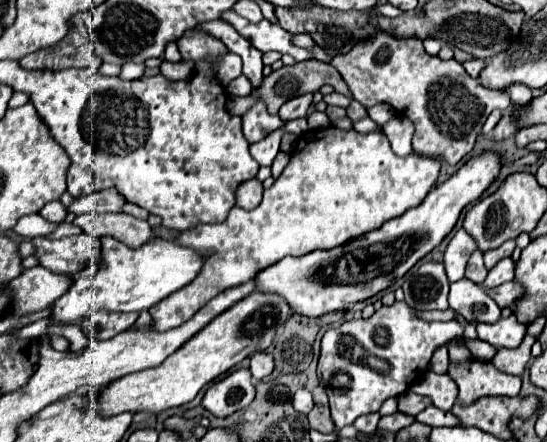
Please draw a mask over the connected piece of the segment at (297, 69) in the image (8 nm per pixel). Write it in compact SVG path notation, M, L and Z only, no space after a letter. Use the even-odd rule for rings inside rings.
M305 60L305 62L297 62L297 64L293 64L293 66L283 66L281 70L271 72L267 78L263 78L263 84L261 84L255 92L251 92L249 96L245 96L245 98L235 98L235 96L231 96L231 98L229 98L229 110L231 110L231 114L235 114L235 116L243 116L253 104L263 102L263 104L267 106L267 112L269 112L269 114L277 114L277 110L279 110L287 100L291 100L291 98L295 98L295 96L301 96L301 94L307 94L307 92L317 92L323 84L331 84L337 92L345 94L347 98L353 98L351 92L349 92L349 88L347 88L347 84L345 84L345 80L343 80L341 74L337 72L337 68L333 68L333 66L327 64L327 62L319 62L319 60Z

